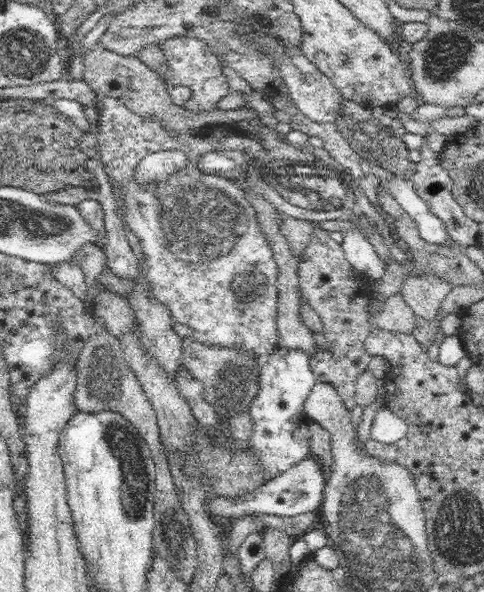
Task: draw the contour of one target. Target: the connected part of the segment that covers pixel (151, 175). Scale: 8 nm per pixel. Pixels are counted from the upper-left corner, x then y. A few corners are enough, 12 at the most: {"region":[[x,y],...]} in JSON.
{"region":[[179,149],[151,152],[134,169],[143,189],[187,167]]}

